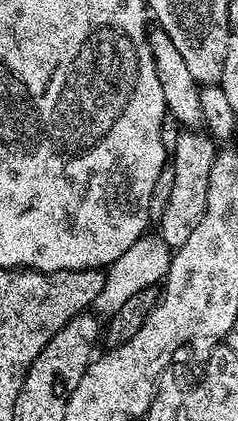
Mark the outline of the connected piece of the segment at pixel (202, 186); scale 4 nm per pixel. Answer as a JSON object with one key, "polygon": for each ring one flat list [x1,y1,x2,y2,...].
{"polygon":[[181,132,175,152,171,157,171,169,174,172,174,184,171,187,171,196,159,215,161,230,159,236,171,248,181,246,191,236,195,224,203,220,203,212,207,208,207,188,209,187,209,172,215,153,215,142,208,133]]}

